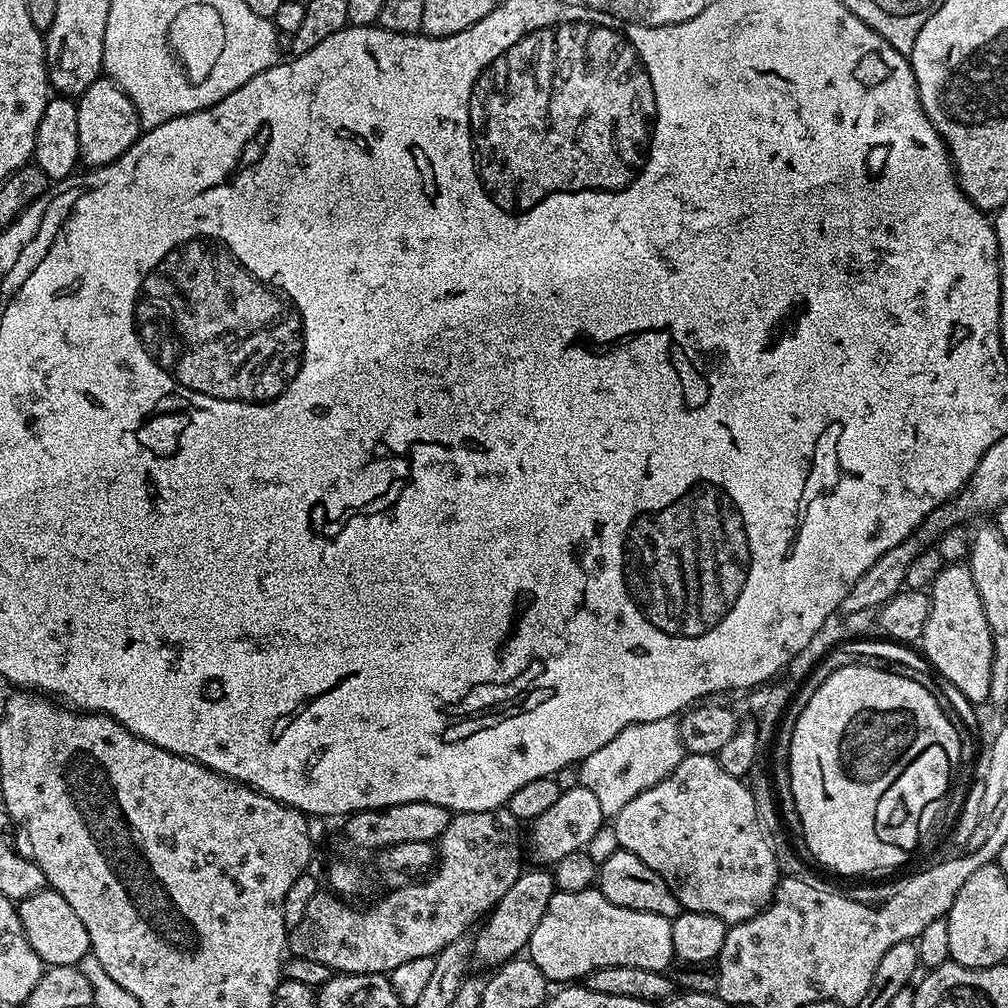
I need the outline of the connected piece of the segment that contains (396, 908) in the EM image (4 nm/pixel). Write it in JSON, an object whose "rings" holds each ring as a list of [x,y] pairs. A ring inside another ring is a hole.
{"rings":[[[507,807],[495,808],[489,812],[462,812],[453,815],[438,841],[438,859],[423,882],[407,884],[401,888],[385,891],[381,900],[373,902],[369,908],[351,908],[339,895],[328,890],[318,890],[306,905],[302,922],[290,929],[287,951],[293,957],[313,959],[332,969],[333,973],[389,974],[404,962],[416,958],[435,957],[450,942],[461,939],[464,931],[487,917],[502,894],[518,882],[522,871],[520,846],[522,850],[521,821],[510,814]]]}

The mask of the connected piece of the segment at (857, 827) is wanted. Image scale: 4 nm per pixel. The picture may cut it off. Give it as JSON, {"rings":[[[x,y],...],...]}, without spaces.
{"rings":[[[861,662],[850,666],[842,666],[842,670],[834,670],[822,686],[818,686],[814,698],[806,702],[806,710],[798,714],[798,722],[794,726],[794,734],[788,747],[788,773],[794,806],[798,810],[800,832],[804,836],[804,844],[808,852],[824,868],[832,872],[841,872],[844,876],[864,876],[867,872],[880,872],[883,868],[896,868],[904,864],[916,852],[916,847],[922,844],[918,834],[918,826],[929,813],[928,808],[936,805],[948,793],[951,780],[961,766],[959,735],[950,724],[944,713],[945,705],[938,699],[937,693],[931,687],[924,687],[911,675],[899,671],[887,672],[884,666],[872,662]]]}

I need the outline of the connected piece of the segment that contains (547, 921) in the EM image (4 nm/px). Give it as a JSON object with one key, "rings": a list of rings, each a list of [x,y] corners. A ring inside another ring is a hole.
{"rings":[[[595,887],[587,888],[581,892],[558,892],[550,898],[549,905],[546,906],[545,913],[542,914],[541,921],[534,927],[533,936],[530,938],[526,947],[527,959],[534,962],[534,966],[538,966],[538,970],[542,970],[542,974],[549,982],[580,982],[586,976],[599,968],[614,966],[636,966],[645,970],[656,972],[664,972],[668,963],[674,960],[674,938],[672,937],[672,921],[662,918],[658,914],[646,914],[642,910],[626,910],[622,906],[614,906],[607,900],[602,893]]]}

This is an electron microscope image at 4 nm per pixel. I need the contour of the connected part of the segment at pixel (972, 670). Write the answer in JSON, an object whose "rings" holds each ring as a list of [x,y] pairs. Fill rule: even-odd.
{"rings":[[[967,563],[945,564],[930,587],[930,614],[922,637],[922,655],[966,696],[972,705],[980,706],[991,694],[992,638],[983,612],[982,598],[974,584]]]}

